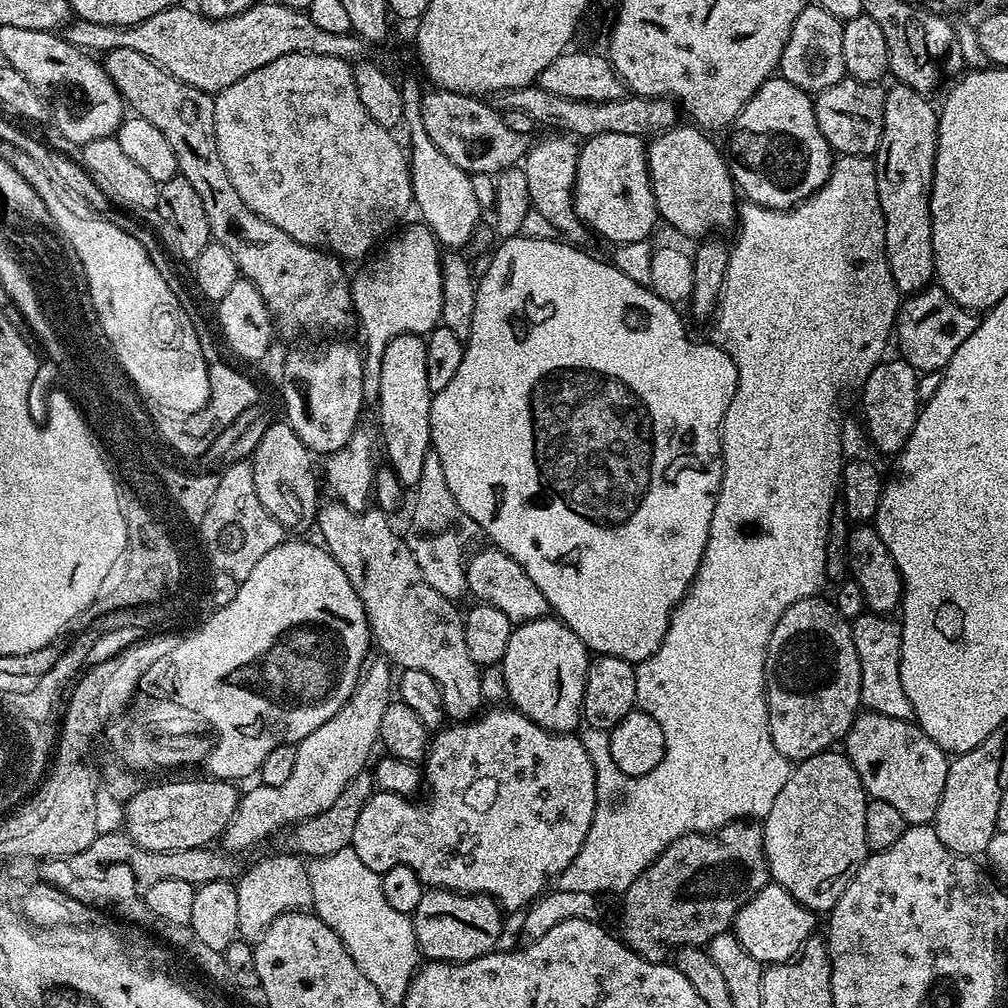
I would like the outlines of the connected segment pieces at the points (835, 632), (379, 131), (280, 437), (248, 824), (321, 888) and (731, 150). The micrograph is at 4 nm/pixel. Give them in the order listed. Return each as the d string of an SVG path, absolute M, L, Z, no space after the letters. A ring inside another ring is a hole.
M820 594L804 596L786 609L782 618L778 618L778 626L774 626L774 634L770 634L770 646L766 654L764 694L768 701L770 738L778 754L793 762L827 752L839 745L848 735L850 726L862 708L862 670L858 662L858 650L854 650L851 623L831 599L823 600L822 597Z
M282 54L282 58L274 58L274 62L266 62L266 66L250 70L246 78L238 78L234 86L226 86L214 96L214 130L218 142L218 158L222 158L222 166L226 166L226 174L234 190L238 190L238 198L246 202L251 212L266 218L266 222L278 226L278 230L286 230L286 234L290 234L294 242L302 242L311 248L322 248L333 256L339 256L344 262L356 260L359 256L367 257L401 223L399 220L407 214L408 207L411 209L414 204L409 157L392 137L395 135L389 129L378 126L378 122L374 122L374 118L366 114L366 106L362 106L362 98L358 98L358 86L354 86L352 70L353 65L349 61L322 54Z
M286 422L269 423L250 455L258 502L262 502L266 514L270 514L270 518L278 521L285 530L313 527L322 497L316 489L318 468L312 465L312 460L313 453Z
M373 659L363 669L360 683L338 714L334 714L330 722L322 722L318 730L296 745L298 758L294 762L294 774L290 774L290 779L283 786L257 783L256 788L241 795L238 810L222 837L223 847L227 851L241 854L283 828L291 829L306 818L314 818L314 814L322 814L322 810L327 810L337 800L338 794L342 794L346 782L350 782L354 774L365 771L367 764L364 763L372 747L377 747L382 714L390 703L390 693L394 688L394 672L392 676L389 661L379 659Z
M349 846L334 854L315 857L308 864L308 877L311 911L326 922L338 938L342 938L342 946L346 946L350 958L354 958L354 966L370 978L385 1005L403 1005L422 957L416 944L412 917L402 910L394 910L394 906L386 902L386 894L382 894L381 873L370 870L370 866L366 866L366 862L362 862Z
M779 74L769 76L764 85L756 91L754 98L746 102L746 106L732 124L730 135L732 137L728 140L728 148L726 147L728 169L732 172L732 179L735 180L743 199L758 206L794 208L817 192L832 172L834 153L818 130L813 97L798 90L798 86L786 82Z

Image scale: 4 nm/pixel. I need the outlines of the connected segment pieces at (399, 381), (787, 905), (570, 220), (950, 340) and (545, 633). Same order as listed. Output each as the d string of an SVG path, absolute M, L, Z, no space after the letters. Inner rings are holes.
M404 333L394 338L382 354L379 439L382 452L388 455L390 469L404 486L416 486L425 479L424 459L429 459L432 447L430 406L434 393L426 386L425 337ZM421 479L421 480L420 480ZM420 480L420 481L419 481Z
M770 882L738 910L731 931L736 933L738 942L742 942L746 954L762 966L784 964L799 956L800 947L817 931L816 920L817 913L801 906L782 885Z
M548 134L545 140L531 145L522 161L531 207L546 218L556 228L557 233L567 243L577 246L583 245L584 239L590 236L589 229L576 216L574 193L576 190L576 160L580 156L577 141L568 134Z
M929 286L911 293L901 303L894 329L895 343L900 343L899 355L917 373L940 372L954 358L954 350L974 334L978 320L969 309L958 306L939 286Z
M558 618L531 620L515 625L502 661L507 699L511 707L551 732L569 734L581 727L584 687L590 653L583 642Z

